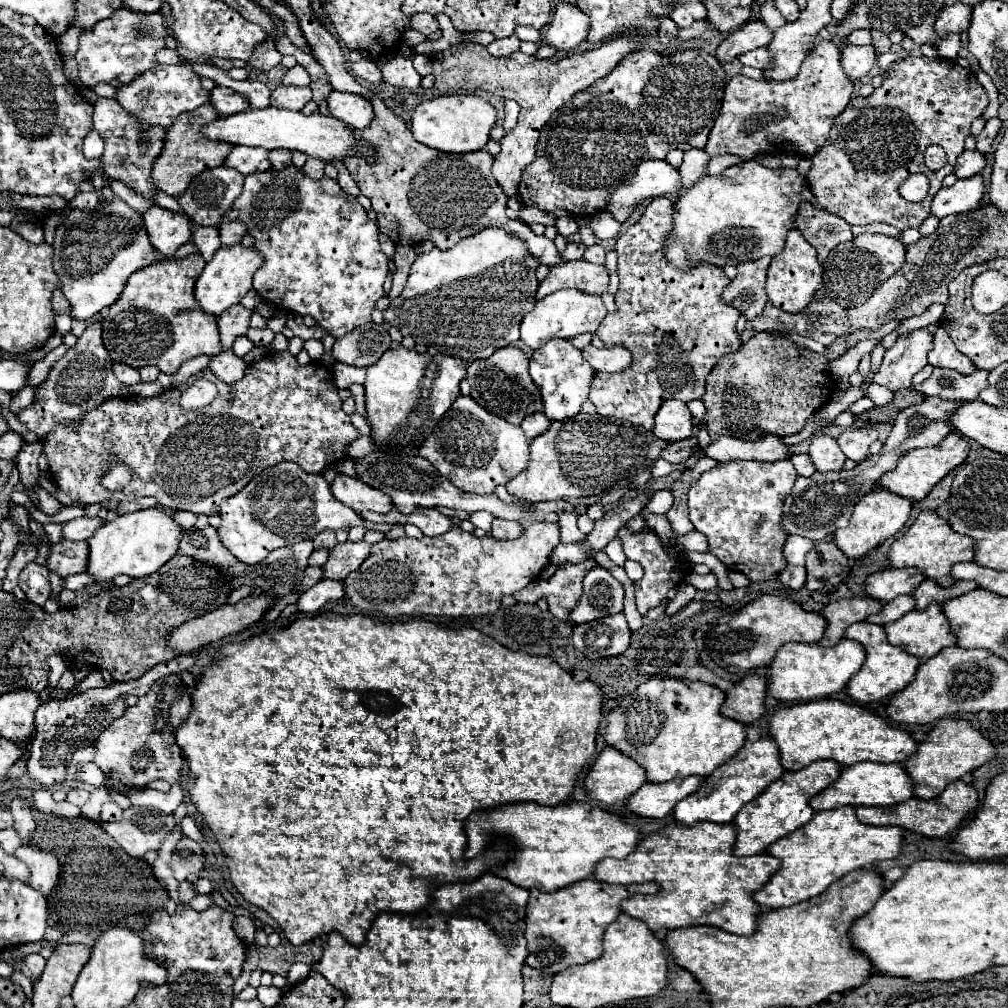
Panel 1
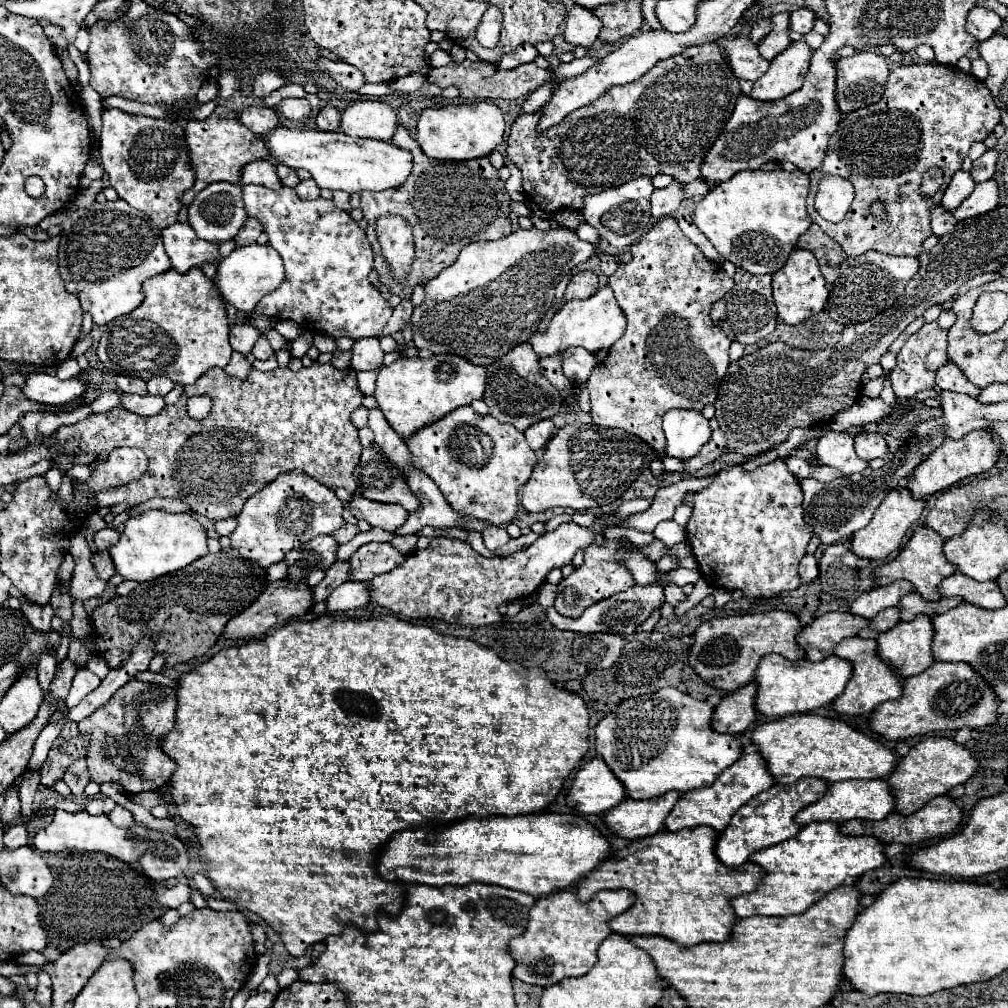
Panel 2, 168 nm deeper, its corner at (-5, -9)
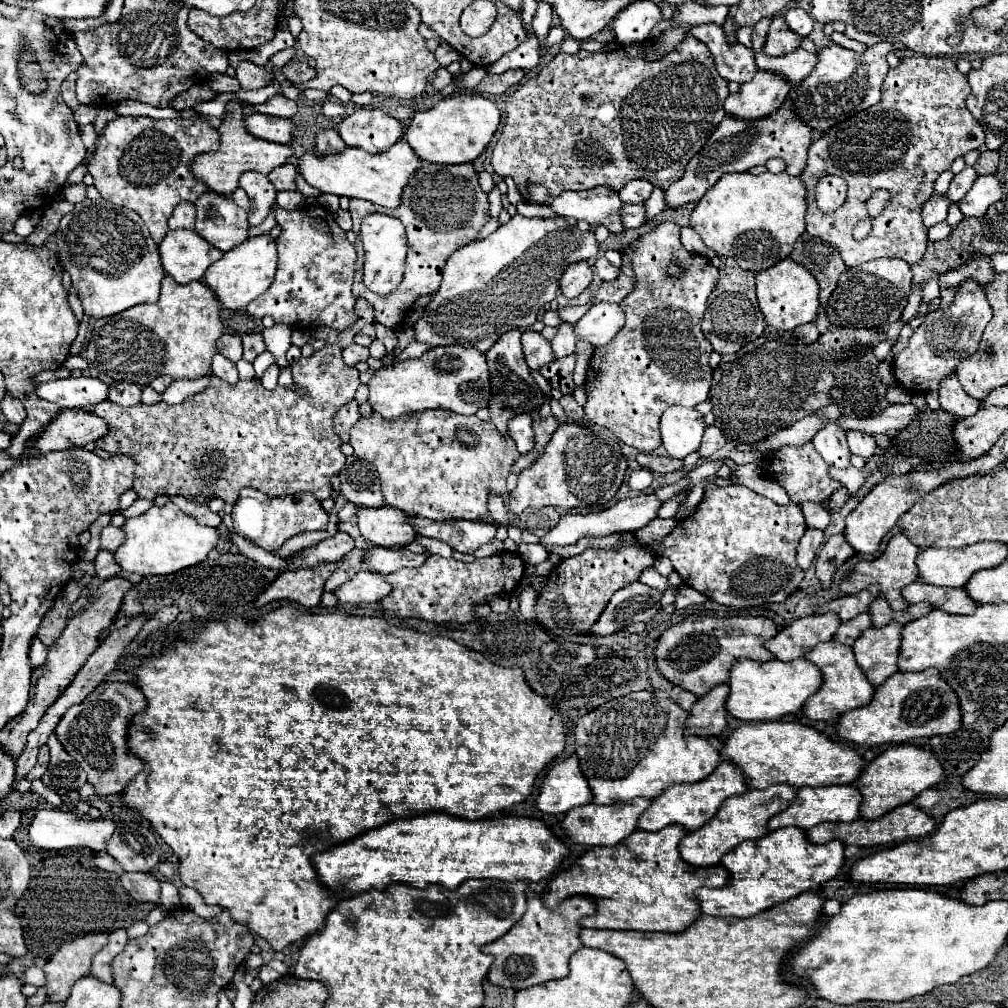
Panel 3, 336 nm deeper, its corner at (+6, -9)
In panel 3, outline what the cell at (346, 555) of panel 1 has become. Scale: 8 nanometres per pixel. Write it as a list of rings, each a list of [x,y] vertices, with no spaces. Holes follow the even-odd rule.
[[[370,547],[364,551],[364,569],[366,571],[374,571],[374,573],[382,573],[382,575],[388,575],[388,573],[394,573],[402,567],[416,567],[416,565],[422,565],[424,563],[424,557],[426,553],[422,555],[416,555],[412,551],[408,551],[406,547],[404,549],[386,549],[386,547]]]

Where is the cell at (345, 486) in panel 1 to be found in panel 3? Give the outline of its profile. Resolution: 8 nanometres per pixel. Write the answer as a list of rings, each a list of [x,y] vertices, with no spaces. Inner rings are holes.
[[[358,507],[358,529],[364,541],[380,547],[396,547],[408,545],[414,541],[416,531],[408,525],[406,515],[396,507],[380,507],[368,509]]]

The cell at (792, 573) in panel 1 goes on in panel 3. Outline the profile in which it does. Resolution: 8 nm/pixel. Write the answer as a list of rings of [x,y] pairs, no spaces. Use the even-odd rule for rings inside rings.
[[[808,529],[804,533],[804,537],[800,539],[800,545],[798,545],[798,551],[796,551],[796,563],[802,571],[806,571],[812,565],[812,561],[816,557],[816,551],[820,549],[822,541],[824,541],[822,531],[810,531]]]

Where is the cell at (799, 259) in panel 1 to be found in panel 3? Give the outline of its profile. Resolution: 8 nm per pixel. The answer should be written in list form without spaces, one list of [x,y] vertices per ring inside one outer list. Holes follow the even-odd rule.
[[[790,257],[766,271],[756,273],[756,297],[766,323],[778,331],[792,331],[802,323],[814,321],[820,309],[816,279],[808,269],[804,269],[804,265],[792,261]]]

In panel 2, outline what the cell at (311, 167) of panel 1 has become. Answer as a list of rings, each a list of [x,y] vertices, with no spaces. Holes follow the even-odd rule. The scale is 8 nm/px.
[[[305,179],[301,181],[297,187],[295,187],[295,193],[301,197],[301,199],[317,199],[319,197],[319,187],[315,185],[313,179]]]

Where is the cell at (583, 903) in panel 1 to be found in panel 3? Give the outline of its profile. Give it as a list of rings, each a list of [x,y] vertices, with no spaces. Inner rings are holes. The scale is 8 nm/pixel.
[[[584,895],[568,897],[556,909],[548,909],[540,897],[528,899],[528,909],[522,919],[502,937],[484,945],[484,953],[494,957],[488,971],[488,981],[500,987],[512,987],[516,991],[532,985],[546,983],[550,979],[562,979],[568,975],[570,957],[584,947],[580,943],[580,919],[596,913],[596,903]]]

